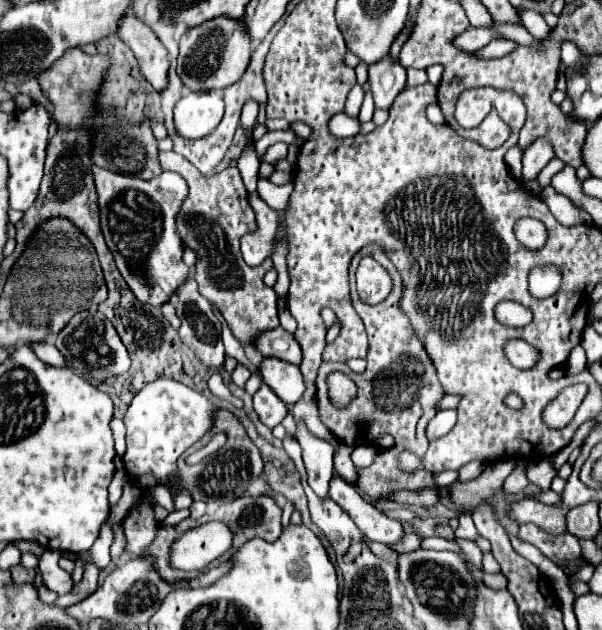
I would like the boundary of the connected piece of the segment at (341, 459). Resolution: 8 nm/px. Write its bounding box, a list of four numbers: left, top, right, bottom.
[334,442,357,483]

